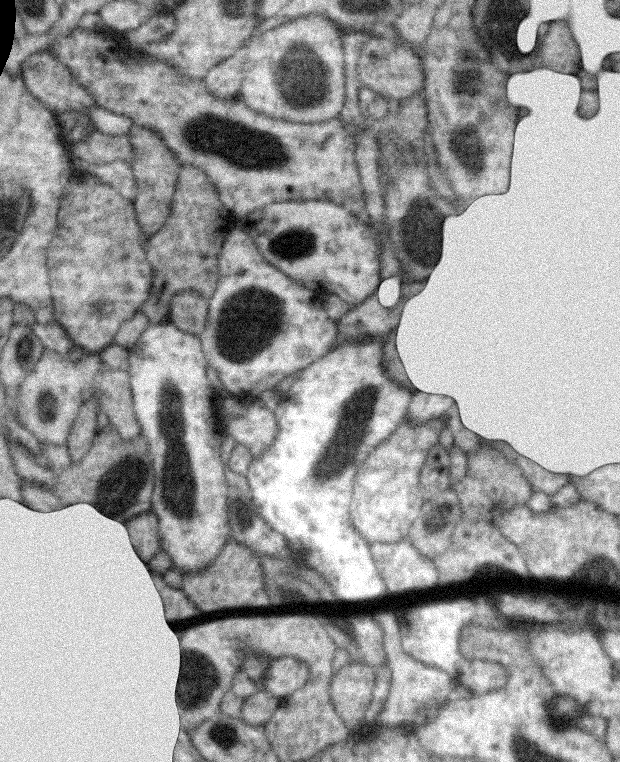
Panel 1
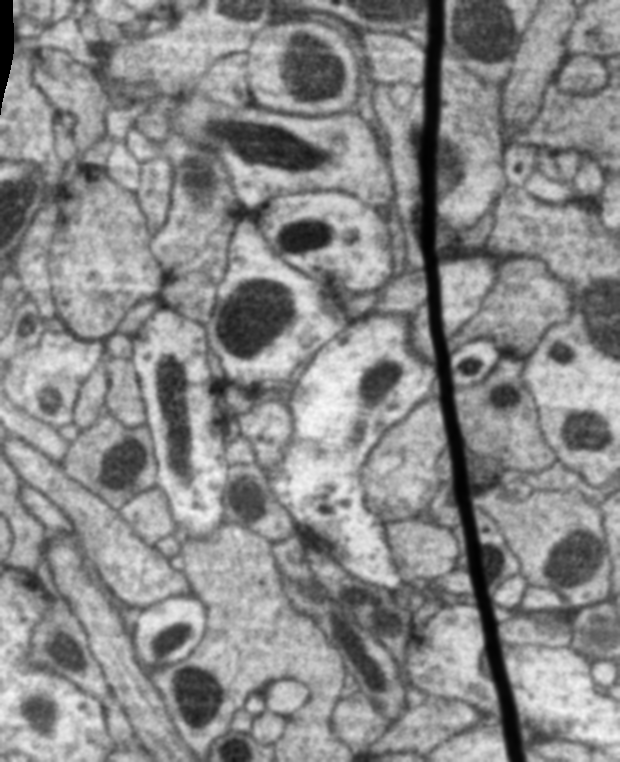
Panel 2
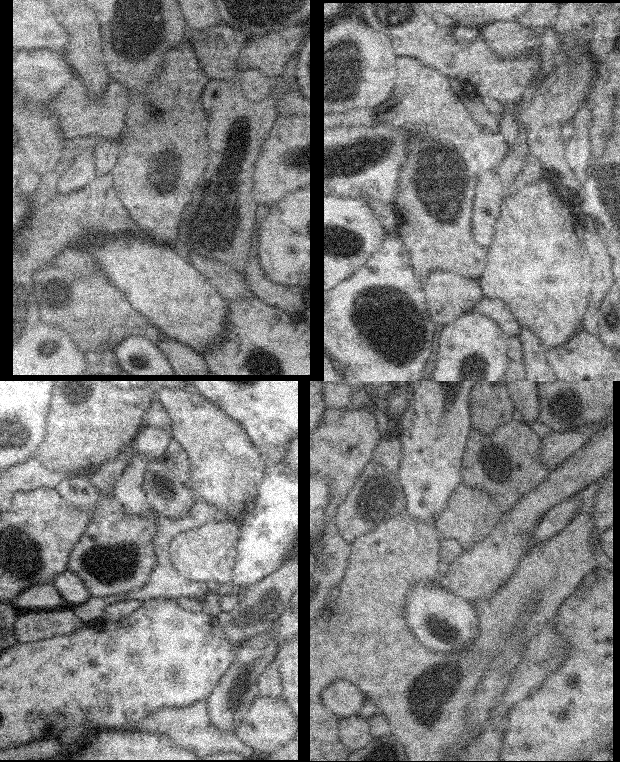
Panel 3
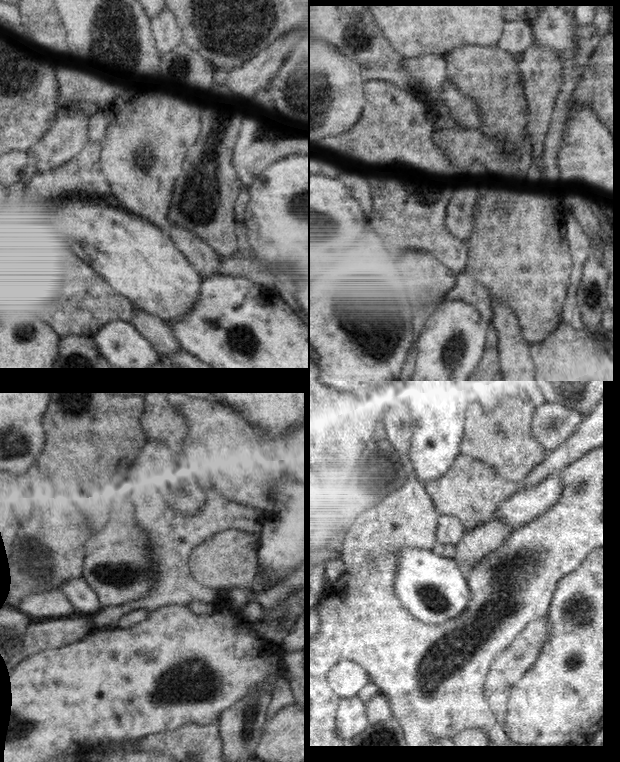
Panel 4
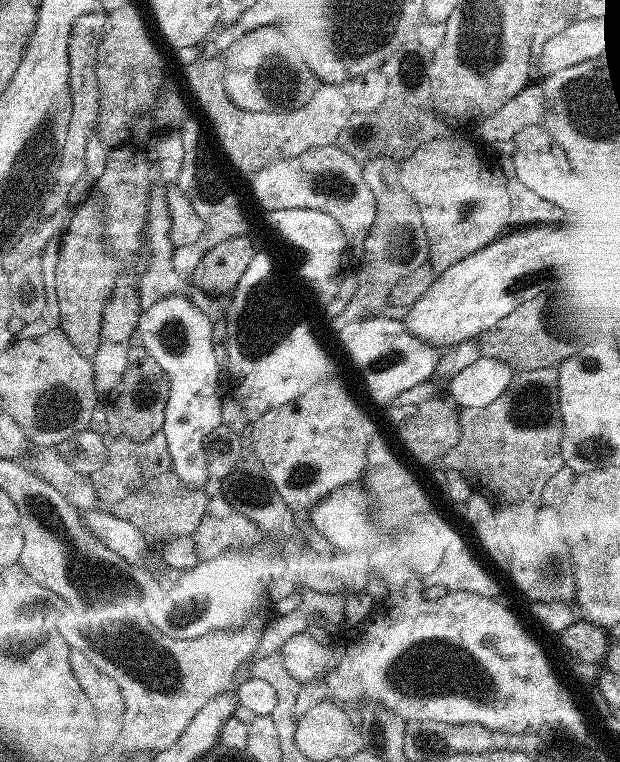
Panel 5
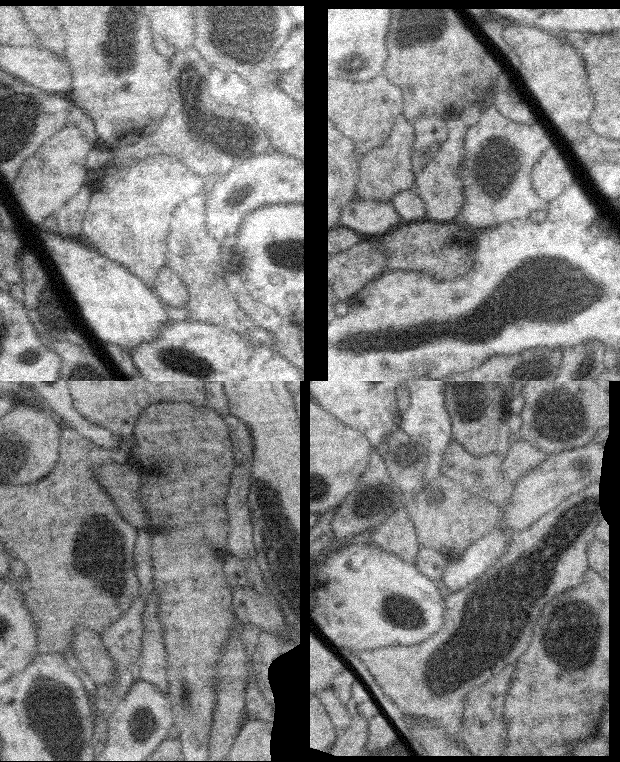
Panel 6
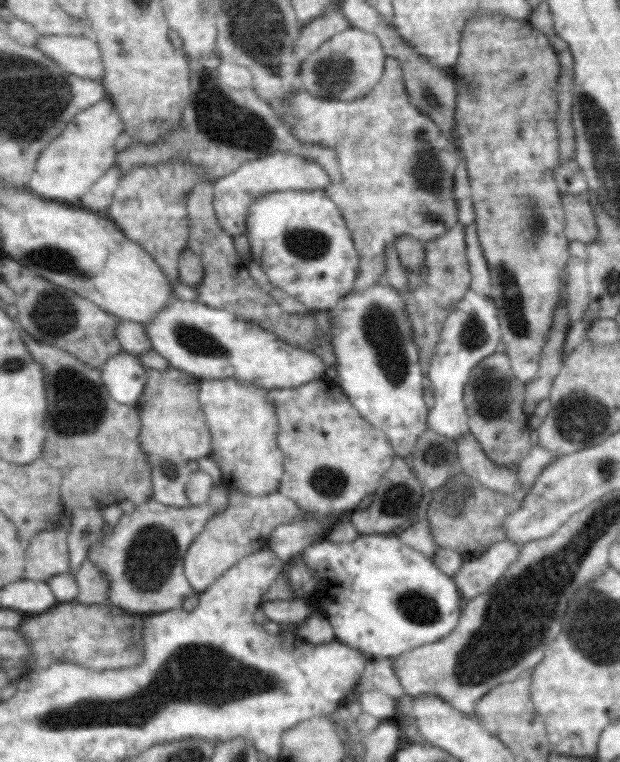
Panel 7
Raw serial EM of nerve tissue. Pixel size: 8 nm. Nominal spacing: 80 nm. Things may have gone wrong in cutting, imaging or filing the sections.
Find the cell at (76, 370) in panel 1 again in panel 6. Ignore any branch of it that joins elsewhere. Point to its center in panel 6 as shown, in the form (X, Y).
(578, 389)

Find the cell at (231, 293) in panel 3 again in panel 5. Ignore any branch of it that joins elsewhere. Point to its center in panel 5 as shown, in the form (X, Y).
(413, 284)

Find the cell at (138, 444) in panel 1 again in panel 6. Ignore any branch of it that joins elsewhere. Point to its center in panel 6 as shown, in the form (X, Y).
(483, 476)

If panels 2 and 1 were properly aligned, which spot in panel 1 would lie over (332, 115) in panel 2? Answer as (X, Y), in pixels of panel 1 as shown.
(317, 122)

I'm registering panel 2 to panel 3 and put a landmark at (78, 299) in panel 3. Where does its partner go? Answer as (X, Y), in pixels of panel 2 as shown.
(536, 307)

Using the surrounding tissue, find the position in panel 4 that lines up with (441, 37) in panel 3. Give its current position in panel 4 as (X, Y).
(409, 61)

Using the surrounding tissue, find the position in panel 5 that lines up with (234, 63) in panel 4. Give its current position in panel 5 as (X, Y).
(357, 56)

